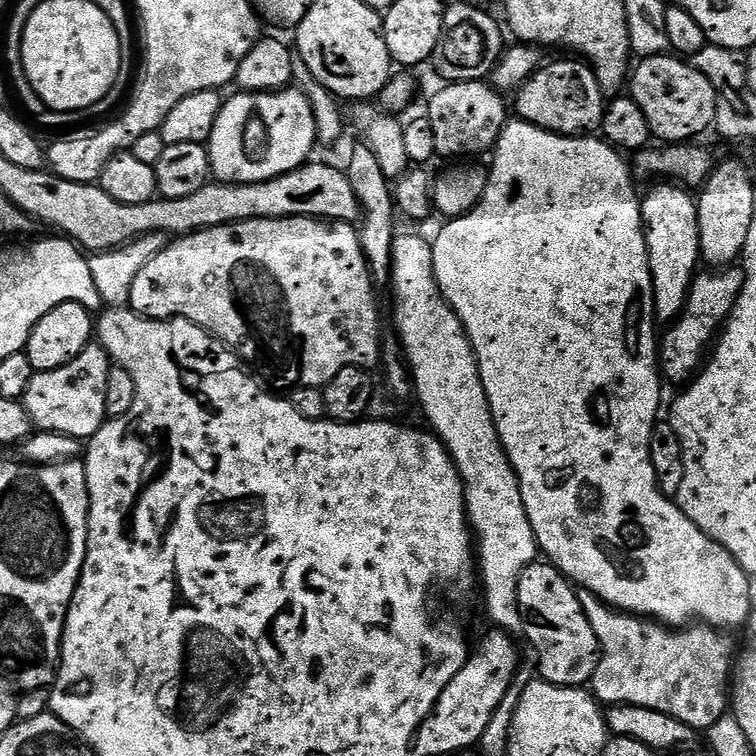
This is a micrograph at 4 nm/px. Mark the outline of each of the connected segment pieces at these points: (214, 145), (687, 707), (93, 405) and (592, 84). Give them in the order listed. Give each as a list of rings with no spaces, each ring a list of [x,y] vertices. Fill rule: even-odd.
[[[299,87],[279,92],[235,93],[223,101],[206,145],[211,175],[221,184],[257,184],[290,174],[309,163],[312,147],[318,144],[311,104]]]
[[[581,591],[579,598],[582,610],[590,626],[594,626],[594,634],[600,643],[600,661],[596,663],[590,691],[601,705],[633,704],[658,710],[697,730],[714,726],[714,722],[718,722],[718,718],[729,711],[730,677],[734,672],[732,640],[728,637],[731,635],[703,622],[696,622],[691,626],[665,626],[654,620],[633,616],[631,612],[611,608],[593,592]]]
[[[93,342],[84,347],[78,358],[66,362],[66,366],[35,373],[22,401],[33,425],[41,432],[57,432],[87,441],[106,422],[106,378],[110,378],[112,367],[107,350]]]
[[[556,60],[553,64],[541,66],[521,88],[516,89],[515,115],[528,124],[559,136],[587,136],[595,133],[604,117],[606,93],[600,88],[591,67],[576,60]]]

